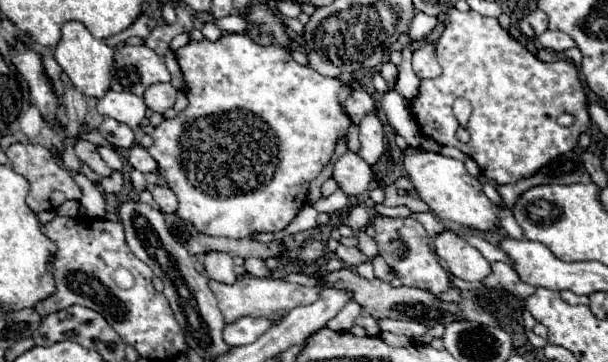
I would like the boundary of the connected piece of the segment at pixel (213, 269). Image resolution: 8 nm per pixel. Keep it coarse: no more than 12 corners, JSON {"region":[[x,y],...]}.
{"region":[[223,252],[203,256],[211,280],[235,284],[233,259]]}

